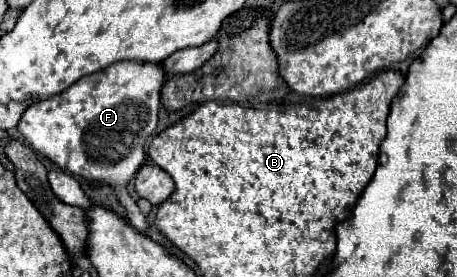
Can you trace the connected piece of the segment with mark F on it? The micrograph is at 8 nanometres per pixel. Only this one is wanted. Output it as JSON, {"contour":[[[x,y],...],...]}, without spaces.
{"contour":[[[119,61],[119,65],[111,65],[103,73],[83,77],[51,99],[29,105],[17,129],[37,153],[51,159],[65,173],[109,185],[121,207],[127,209],[131,225],[145,233],[147,219],[127,193],[127,183],[145,161],[143,145],[157,127],[163,81],[165,71],[161,65]]]}

